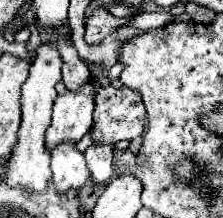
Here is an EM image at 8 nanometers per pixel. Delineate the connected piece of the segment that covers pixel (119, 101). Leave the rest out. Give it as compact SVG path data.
M111 85L99 87L97 99L95 99L95 113L93 113L93 141L117 143L123 139L137 139L143 133L145 113L147 111L139 91L133 91L129 87L115 89Z

